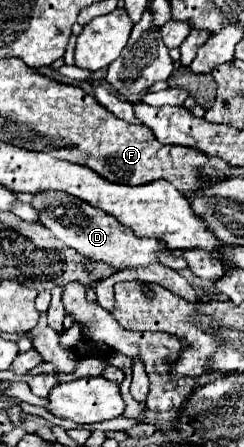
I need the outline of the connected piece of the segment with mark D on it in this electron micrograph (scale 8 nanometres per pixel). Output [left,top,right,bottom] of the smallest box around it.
[32,192,172,270]

